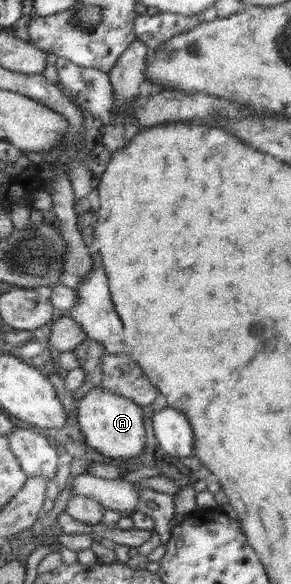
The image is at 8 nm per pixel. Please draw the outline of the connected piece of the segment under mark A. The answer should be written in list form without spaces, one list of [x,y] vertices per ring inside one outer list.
[[[101,385],[91,388],[78,403],[78,424],[89,449],[102,454],[105,459],[130,460],[143,454],[147,431],[141,405],[125,396],[113,394]]]

